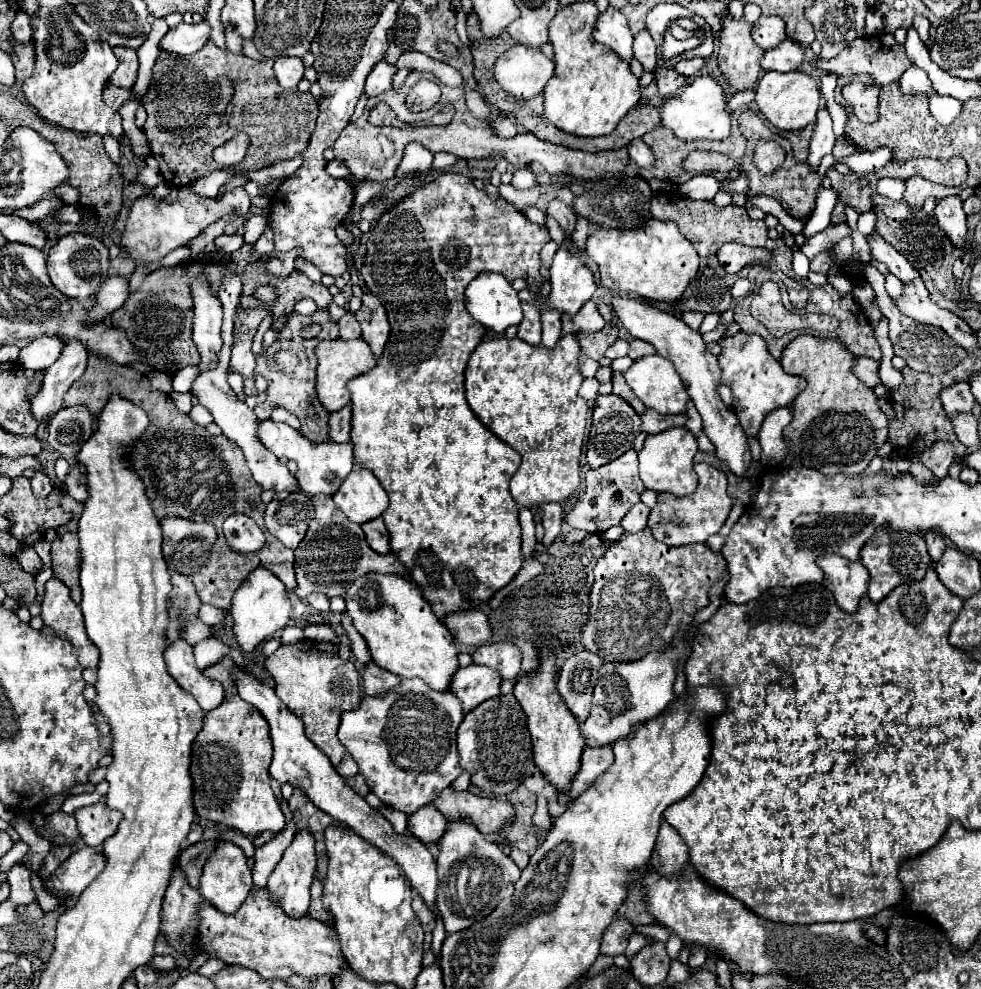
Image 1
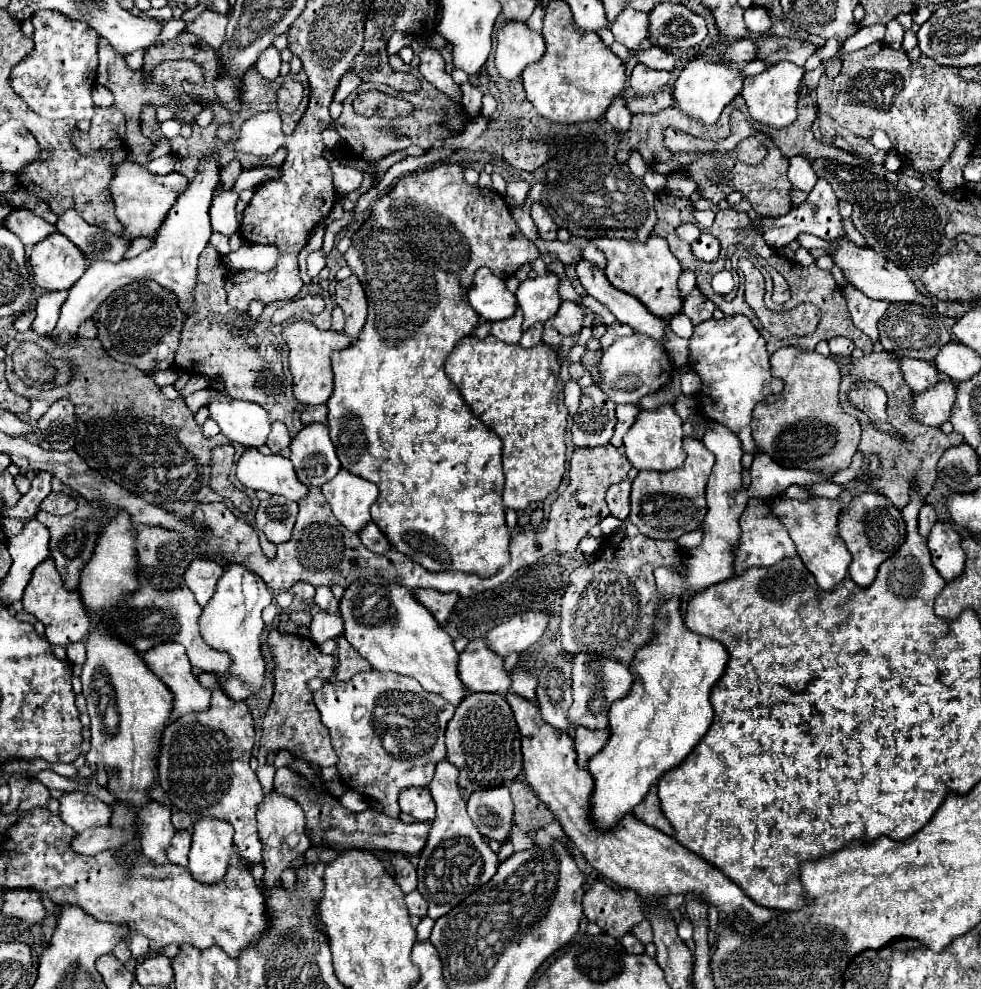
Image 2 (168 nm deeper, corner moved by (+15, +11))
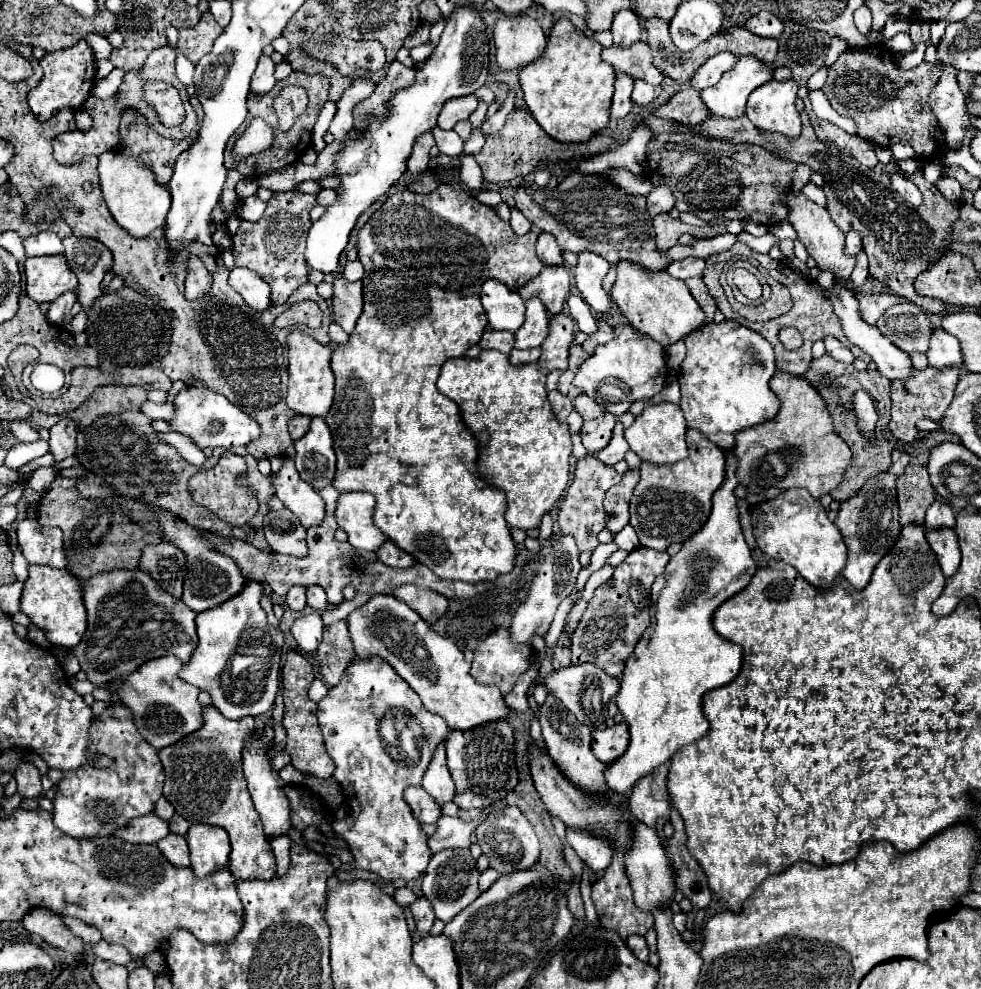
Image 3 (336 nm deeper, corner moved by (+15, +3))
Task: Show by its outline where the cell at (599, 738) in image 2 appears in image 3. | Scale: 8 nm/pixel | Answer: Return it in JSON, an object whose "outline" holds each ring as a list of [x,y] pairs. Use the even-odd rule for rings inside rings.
{"outline":[[[624,723],[604,731],[592,731],[592,753],[596,753],[602,763],[610,765],[614,757],[620,757],[624,747],[628,747],[628,729]]]}

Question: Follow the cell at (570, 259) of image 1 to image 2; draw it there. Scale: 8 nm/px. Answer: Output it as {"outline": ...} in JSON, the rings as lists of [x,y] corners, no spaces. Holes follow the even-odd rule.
{"outline":[[[548,273],[538,279],[526,279],[520,283],[516,297],[524,313],[524,331],[530,329],[534,323],[544,323],[556,315],[560,305],[558,277]]]}

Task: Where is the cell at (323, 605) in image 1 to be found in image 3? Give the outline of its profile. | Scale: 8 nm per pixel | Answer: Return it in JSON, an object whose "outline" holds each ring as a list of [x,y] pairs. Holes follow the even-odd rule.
{"outline":[[[292,587],[286,595],[286,603],[294,611],[306,609],[306,589],[304,587]]]}

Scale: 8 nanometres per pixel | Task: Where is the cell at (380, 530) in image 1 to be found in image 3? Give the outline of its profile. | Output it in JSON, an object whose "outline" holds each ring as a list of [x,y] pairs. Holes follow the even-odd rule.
{"outline":[[[386,541],[378,547],[376,557],[382,559],[382,563],[388,567],[410,567],[416,563],[412,557],[408,557],[408,553],[404,553],[400,547],[392,545],[390,541]]]}

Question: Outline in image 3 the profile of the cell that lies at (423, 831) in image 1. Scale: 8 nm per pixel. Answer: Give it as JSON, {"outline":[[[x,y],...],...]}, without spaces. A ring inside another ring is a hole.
{"outline":[[[408,787],[404,791],[404,801],[410,805],[412,815],[420,821],[420,823],[436,823],[438,817],[442,815],[440,807],[436,805],[436,801],[422,789],[422,787]]]}

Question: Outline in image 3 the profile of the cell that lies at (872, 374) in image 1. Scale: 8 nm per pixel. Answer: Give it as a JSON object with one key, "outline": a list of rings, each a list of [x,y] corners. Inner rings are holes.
{"outline":[[[824,337],[824,345],[826,345],[826,353],[830,357],[834,357],[836,361],[842,363],[854,363],[854,355],[848,347],[844,347],[840,341],[836,341],[836,337]]]}

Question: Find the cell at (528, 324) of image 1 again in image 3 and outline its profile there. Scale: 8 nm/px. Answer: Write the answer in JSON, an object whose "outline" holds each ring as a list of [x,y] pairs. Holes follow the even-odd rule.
{"outline":[[[486,331],[478,343],[482,349],[498,349],[504,355],[510,355],[514,349],[514,333],[512,331]]]}

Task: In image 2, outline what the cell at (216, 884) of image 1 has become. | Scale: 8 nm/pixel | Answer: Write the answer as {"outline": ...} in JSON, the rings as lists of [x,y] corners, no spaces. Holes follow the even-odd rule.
{"outline":[[[204,817],[194,823],[188,869],[196,881],[218,883],[224,879],[234,849],[232,835],[232,825],[222,819]]]}

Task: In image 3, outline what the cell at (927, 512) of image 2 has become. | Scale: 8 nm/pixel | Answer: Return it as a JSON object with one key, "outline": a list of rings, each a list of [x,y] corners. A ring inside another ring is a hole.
{"outline":[[[936,501],[928,507],[926,511],[926,519],[924,519],[924,527],[928,529],[936,529],[936,527],[954,527],[954,513],[948,507],[948,503]]]}

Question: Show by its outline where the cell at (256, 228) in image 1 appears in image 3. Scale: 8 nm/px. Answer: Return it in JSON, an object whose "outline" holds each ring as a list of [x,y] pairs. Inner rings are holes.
{"outline":[[[234,267],[230,271],[230,285],[242,295],[244,303],[252,307],[254,311],[264,311],[270,305],[270,293],[268,285],[256,277],[256,273],[244,269],[244,267]]]}

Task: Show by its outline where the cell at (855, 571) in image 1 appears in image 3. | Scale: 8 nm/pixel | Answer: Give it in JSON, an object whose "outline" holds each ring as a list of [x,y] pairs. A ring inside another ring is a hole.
{"outline":[[[804,489],[784,491],[780,497],[758,503],[752,509],[752,527],[758,547],[770,559],[782,559],[818,589],[826,589],[846,567],[846,545],[838,527],[828,519],[820,501]]]}

